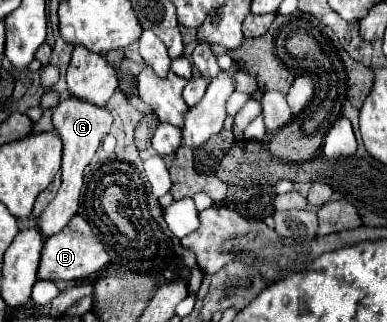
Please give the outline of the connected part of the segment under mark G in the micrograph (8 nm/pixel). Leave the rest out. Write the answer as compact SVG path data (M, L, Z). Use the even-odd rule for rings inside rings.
M68 98L54 108L54 126L56 126L56 130L58 130L62 142L64 142L64 160L62 160L62 186L60 186L56 198L38 216L38 230L44 238L58 234L70 222L70 218L78 212L82 189L82 172L90 164L96 148L100 146L106 132L110 130L110 124L112 124L110 112L102 106L90 104L86 100Z

